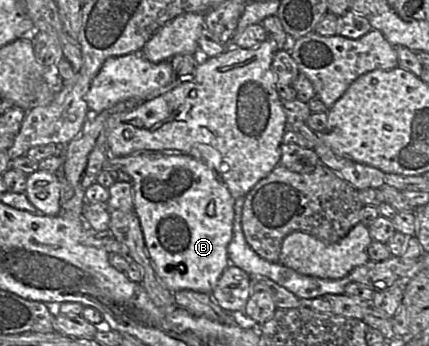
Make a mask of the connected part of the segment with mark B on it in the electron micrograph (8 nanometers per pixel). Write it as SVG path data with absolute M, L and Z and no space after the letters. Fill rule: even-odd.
M141 152L123 157L111 157L109 155L103 165L103 169L125 172L131 177L131 185L133 188L133 212L139 218L147 251L153 262L155 273L163 285L171 292L188 289L210 294L223 271L230 265L227 247L233 237L235 212L235 198L231 195L229 189L220 178L218 171L211 169L206 162L201 159L195 159L190 155L182 153L166 152Z

